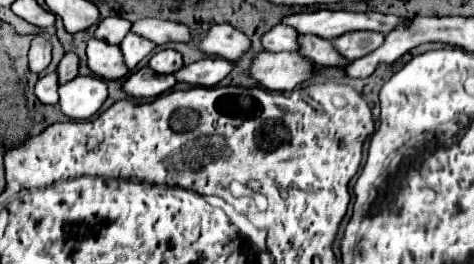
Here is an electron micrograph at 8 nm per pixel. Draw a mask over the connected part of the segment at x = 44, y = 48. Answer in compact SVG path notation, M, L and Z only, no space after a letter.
M35 35L29 49L29 69L33 73L43 73L49 63L51 63L51 43L45 37Z

